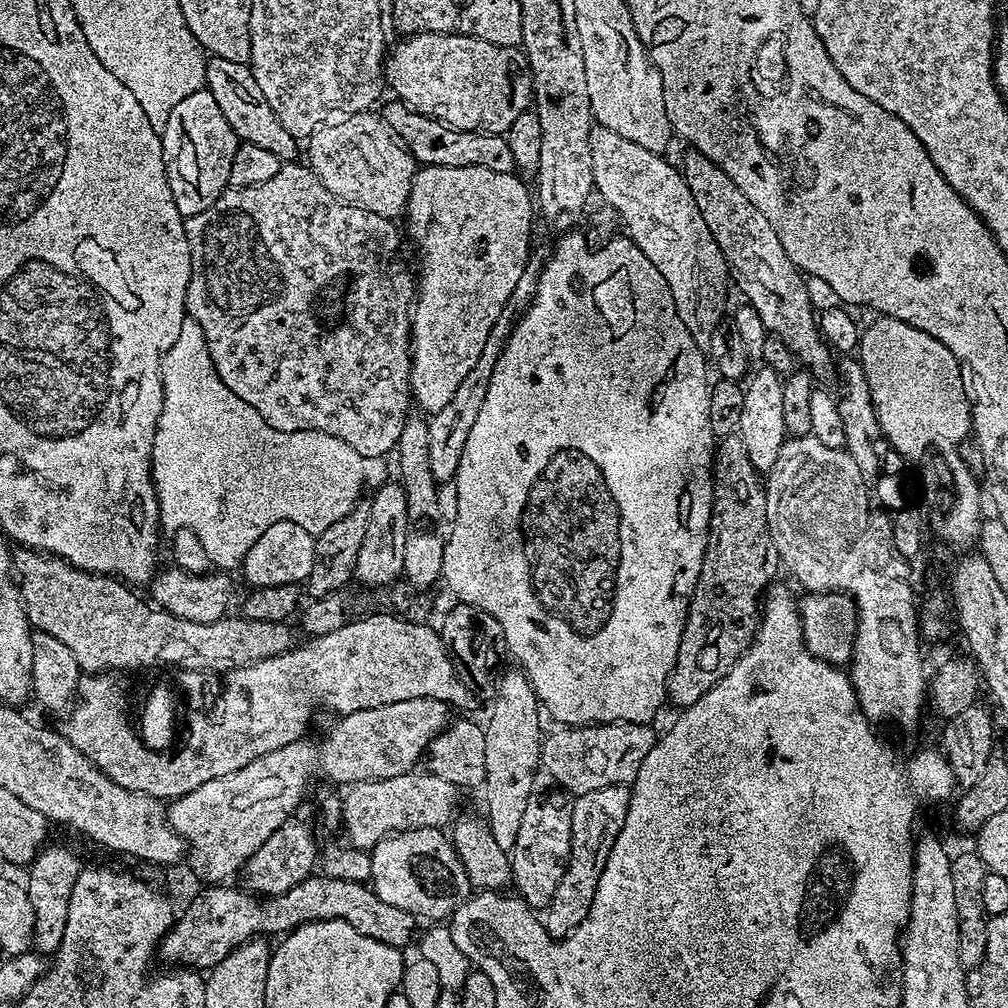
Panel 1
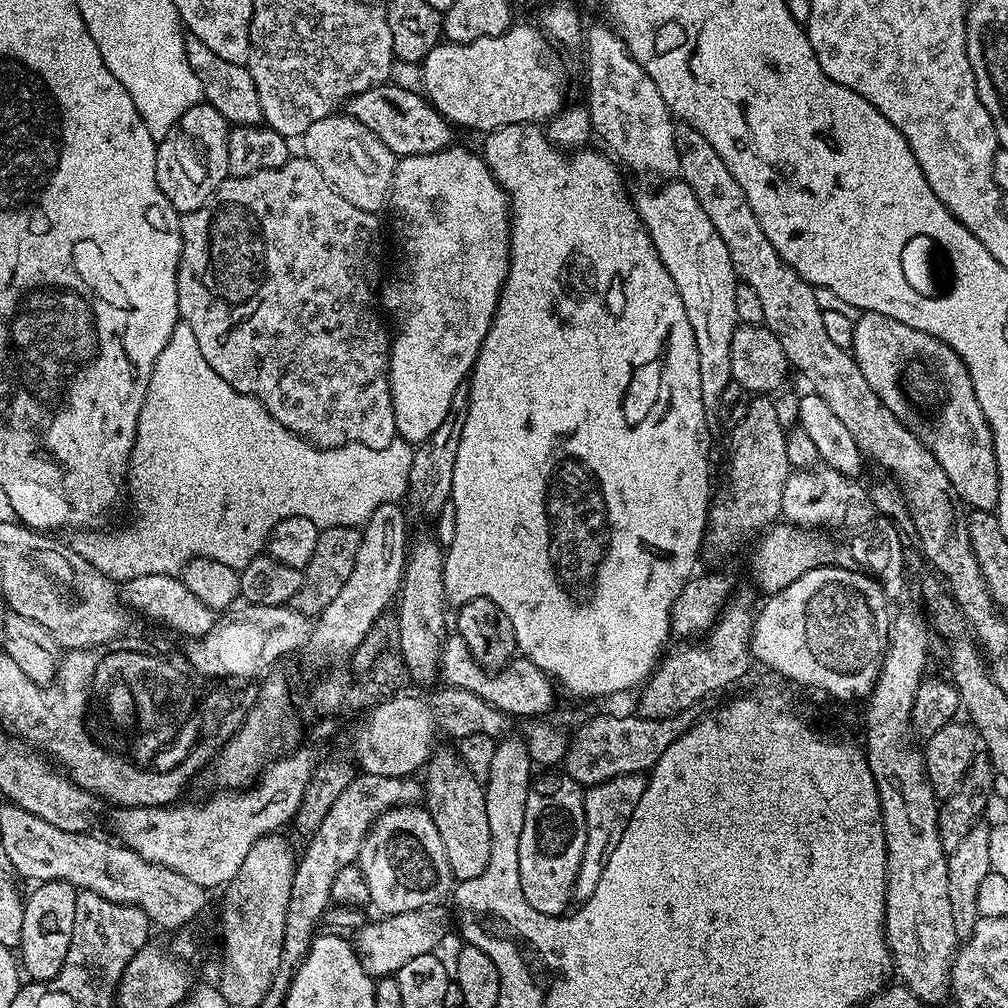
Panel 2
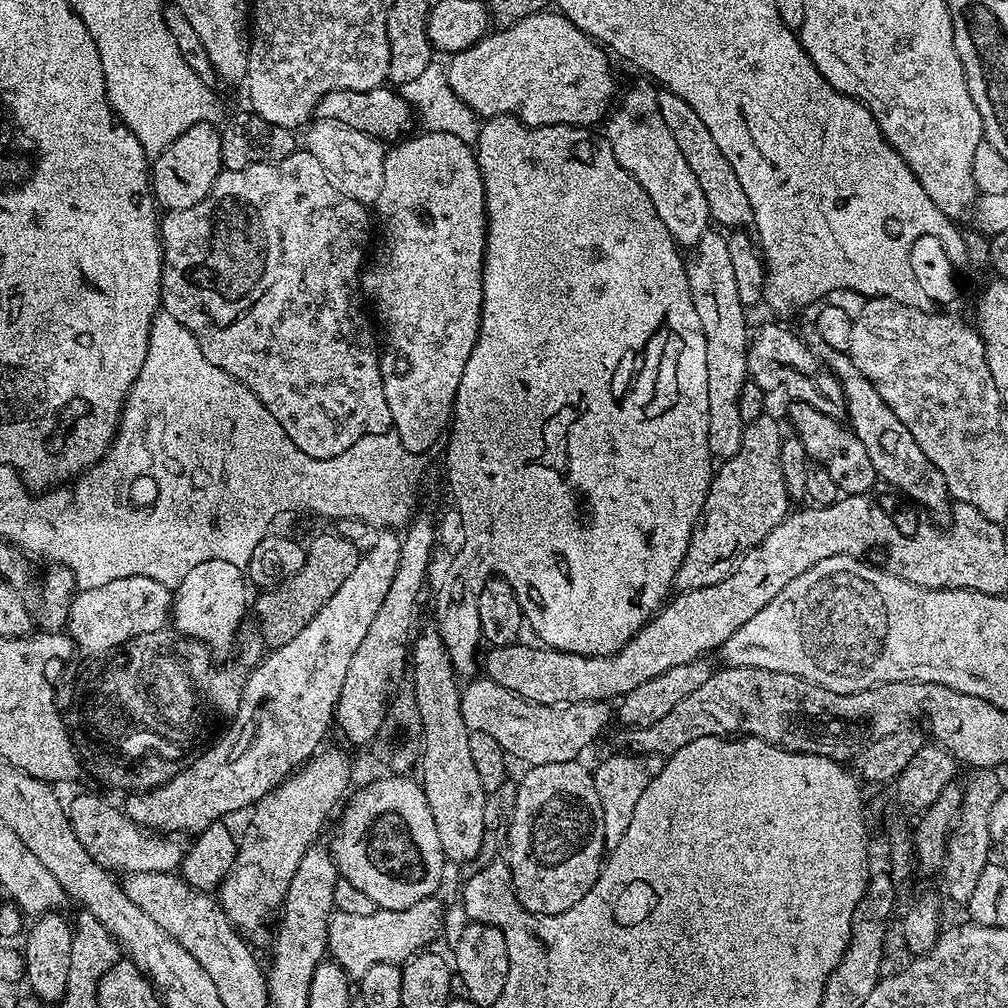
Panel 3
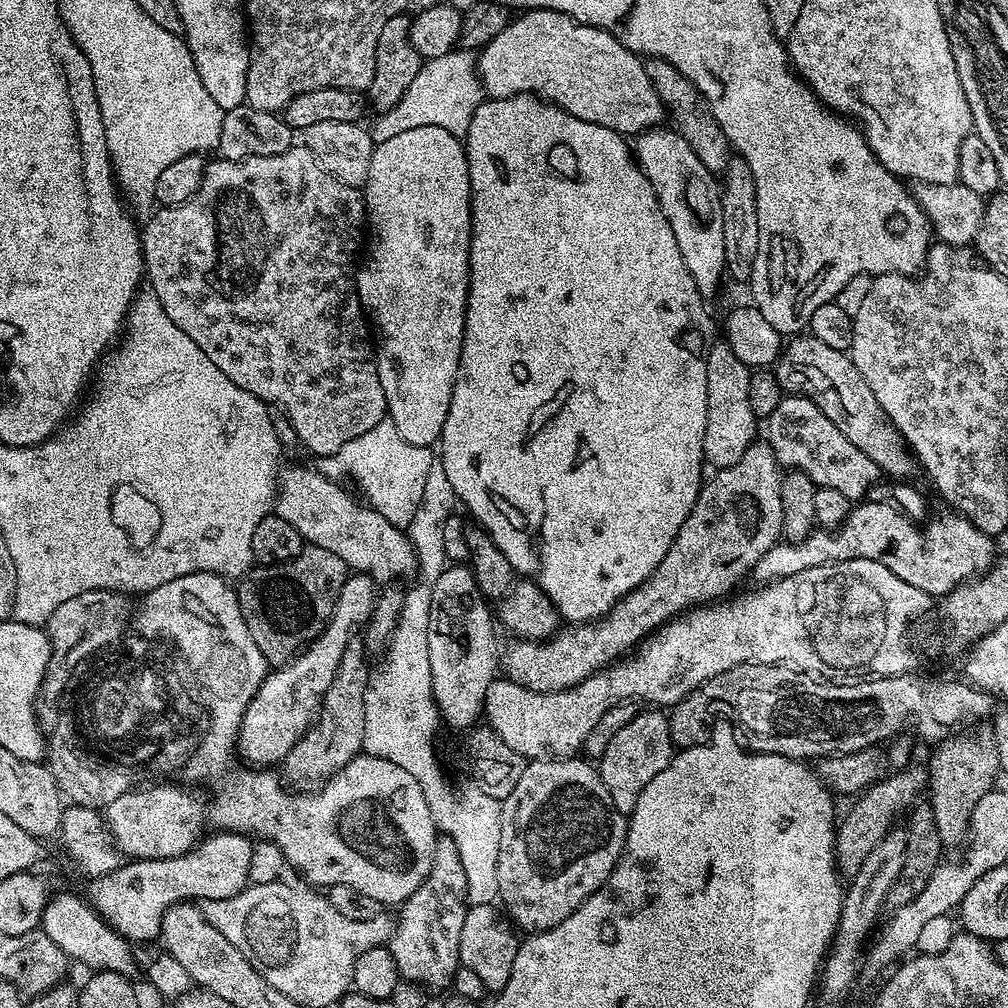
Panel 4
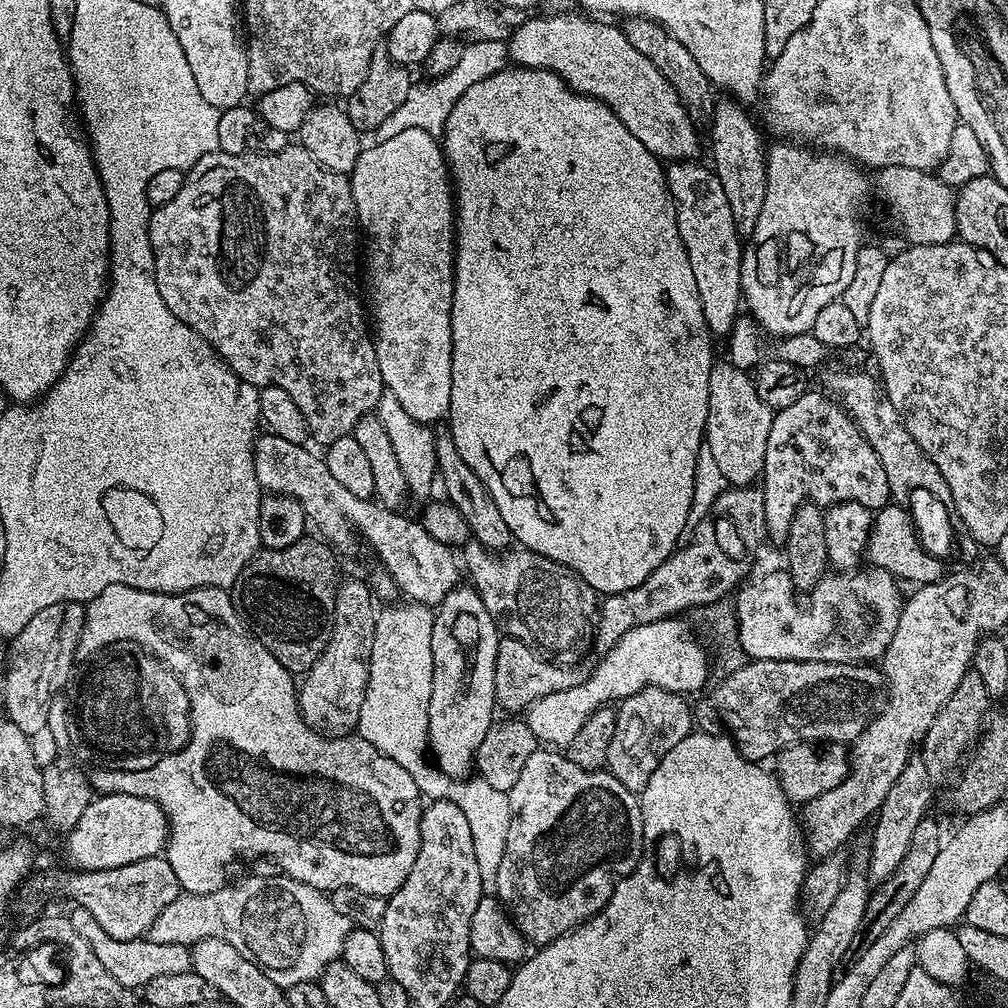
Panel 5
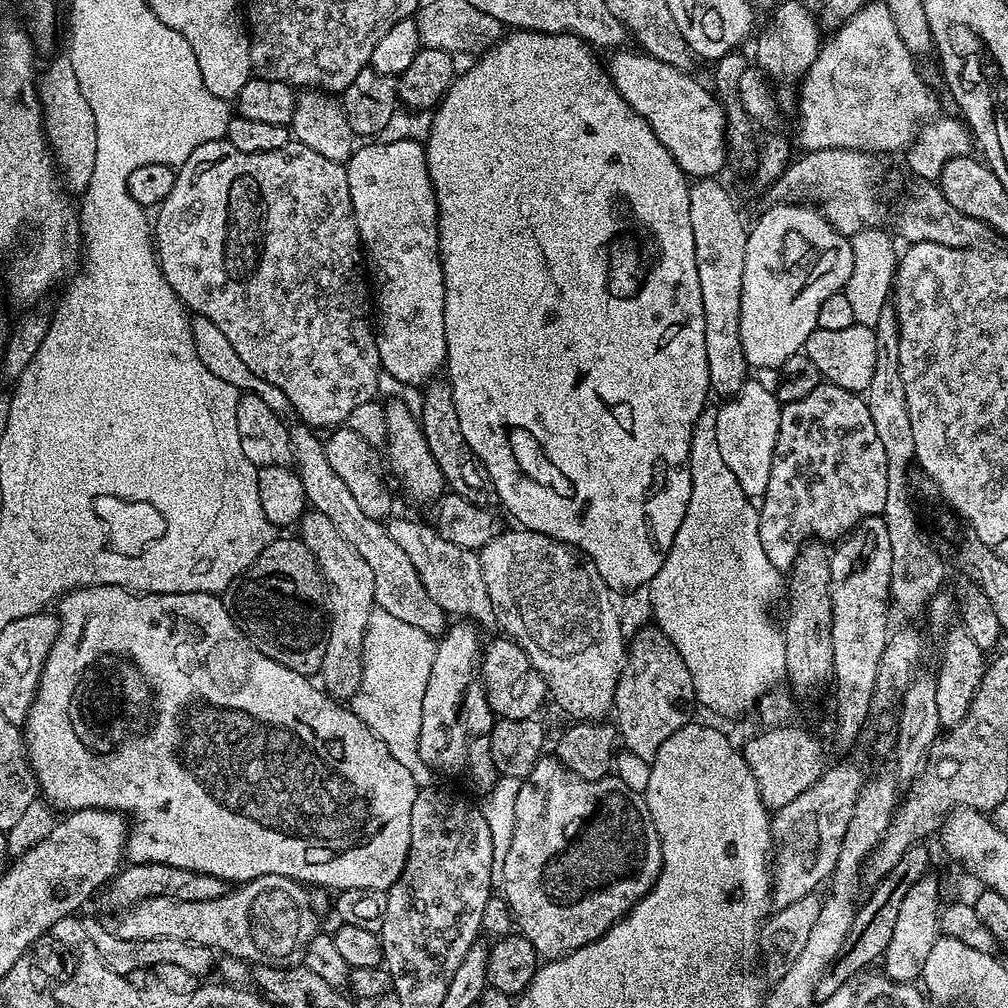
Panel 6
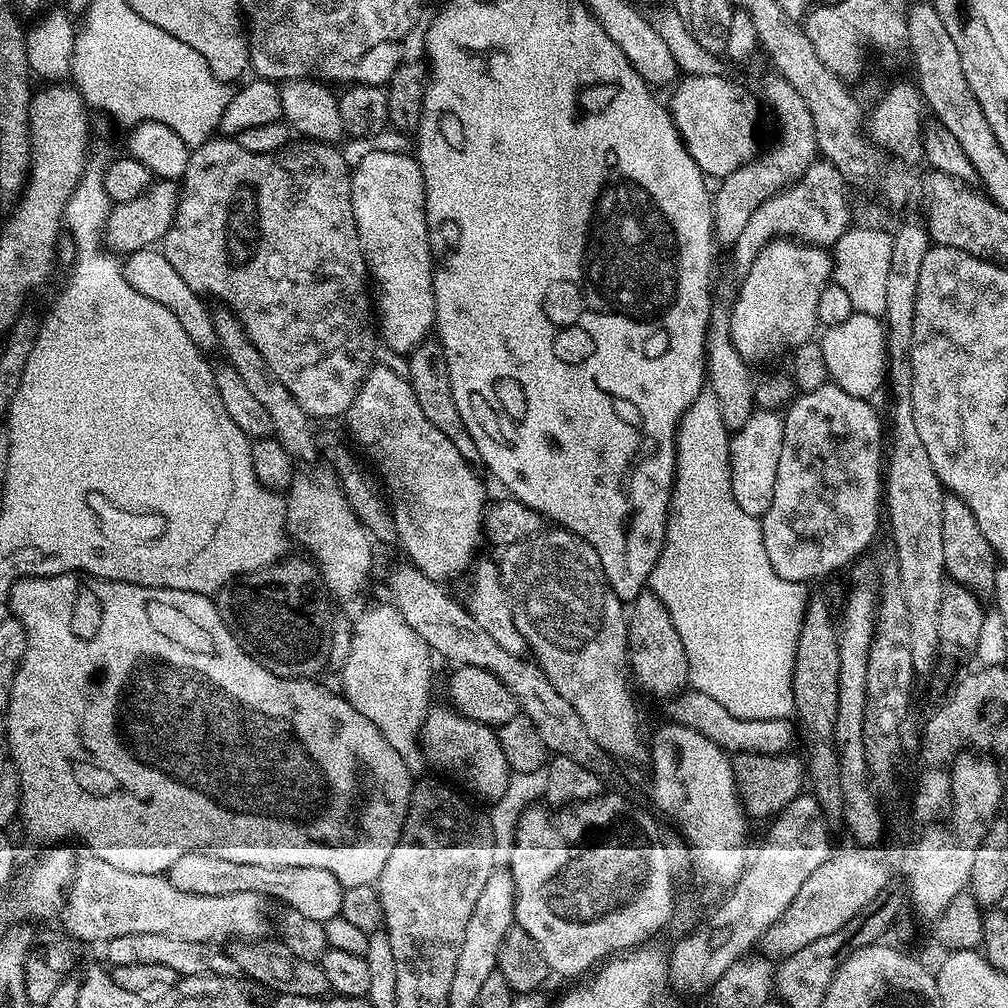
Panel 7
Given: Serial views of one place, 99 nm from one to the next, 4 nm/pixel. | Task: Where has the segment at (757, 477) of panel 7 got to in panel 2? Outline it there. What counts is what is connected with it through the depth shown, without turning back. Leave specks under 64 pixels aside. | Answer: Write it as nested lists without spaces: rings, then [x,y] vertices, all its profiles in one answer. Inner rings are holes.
[[[681,180],[659,186],[657,192],[644,192],[635,197],[636,213],[650,234],[654,250],[658,250],[662,266],[666,266],[670,278],[674,278],[674,286],[678,286],[682,306],[686,306],[686,318],[690,318],[694,342],[698,346],[698,378],[702,378],[704,407],[712,410],[727,384],[733,381],[730,338],[734,338],[738,323],[735,312],[738,277],[732,269],[726,244],[690,186]]]

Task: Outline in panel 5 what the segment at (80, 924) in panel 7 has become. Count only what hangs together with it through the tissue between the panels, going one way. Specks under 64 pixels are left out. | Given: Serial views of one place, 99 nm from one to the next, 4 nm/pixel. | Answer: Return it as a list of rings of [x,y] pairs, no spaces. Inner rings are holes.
[[[283,874],[275,875],[248,876],[210,894],[181,894],[154,919],[147,939],[191,946],[199,940],[218,938],[230,942],[279,988],[287,990],[319,981],[326,966],[341,959],[352,923],[342,918],[331,899],[317,888]]]

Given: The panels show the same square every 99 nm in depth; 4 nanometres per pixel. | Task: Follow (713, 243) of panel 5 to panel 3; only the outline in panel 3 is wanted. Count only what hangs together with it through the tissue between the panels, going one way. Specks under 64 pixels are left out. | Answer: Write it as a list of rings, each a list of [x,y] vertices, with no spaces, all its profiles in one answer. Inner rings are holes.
[[[643,83],[626,89],[624,97],[622,92],[607,117],[606,135],[618,166],[629,172],[638,186],[650,194],[650,202],[654,202],[654,210],[658,210],[658,218],[666,222],[666,230],[670,230],[677,245],[695,246],[710,228],[706,194],[702,194],[702,186],[698,186],[694,170],[690,170],[686,158],[682,158],[682,150],[678,150],[678,142],[674,142],[674,134],[670,134],[662,118],[662,110],[658,110],[657,89],[651,83]]]

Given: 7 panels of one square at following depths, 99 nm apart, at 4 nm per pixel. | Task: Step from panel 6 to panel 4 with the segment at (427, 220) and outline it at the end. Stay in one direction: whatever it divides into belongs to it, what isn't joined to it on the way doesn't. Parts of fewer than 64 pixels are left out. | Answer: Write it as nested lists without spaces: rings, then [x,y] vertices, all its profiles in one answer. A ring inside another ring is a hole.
[[[417,126],[375,145],[362,195],[368,257],[363,257],[357,267],[356,293],[375,331],[380,331],[374,355],[382,394],[386,394],[388,403],[387,419],[398,426],[398,434],[410,446],[432,448],[440,439],[446,414],[450,414],[468,301],[472,191],[461,137],[439,126]]]

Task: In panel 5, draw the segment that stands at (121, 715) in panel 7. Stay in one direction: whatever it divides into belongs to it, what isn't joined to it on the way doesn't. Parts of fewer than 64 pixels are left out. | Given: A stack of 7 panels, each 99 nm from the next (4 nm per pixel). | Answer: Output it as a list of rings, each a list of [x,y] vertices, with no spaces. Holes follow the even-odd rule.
[[[121,584],[106,586],[102,594],[87,601],[84,610],[84,629],[80,632],[84,636],[84,652],[88,652],[88,648],[97,648],[100,644],[104,644],[104,640],[123,640],[130,643],[140,640],[140,644],[156,648],[157,654],[164,656],[167,664],[172,664],[172,668],[180,672],[184,684],[188,684],[188,693],[192,696],[192,716],[196,716],[196,732],[192,732],[192,744],[188,744],[188,752],[180,752],[180,756],[172,756],[172,760],[164,760],[164,764],[155,764],[151,772],[136,772],[136,776],[120,776],[120,772],[112,772],[112,776],[96,776],[96,784],[100,784],[101,790],[136,792],[134,798],[146,798],[163,810],[168,819],[166,857],[187,895],[210,894],[225,887],[230,880],[228,867],[239,856],[265,856],[280,867],[277,869],[283,875],[311,888],[317,888],[325,894],[330,894],[339,888],[357,888],[366,890],[366,894],[378,894],[387,898],[396,893],[402,882],[406,882],[406,874],[414,870],[414,860],[418,858],[420,846],[422,797],[418,786],[414,786],[414,778],[410,778],[410,774],[406,774],[406,770],[402,770],[402,766],[398,766],[394,758],[386,758],[386,754],[374,750],[374,746],[370,746],[370,742],[366,742],[358,734],[336,734],[329,738],[311,728],[304,721],[304,715],[300,713],[298,684],[293,673],[284,669],[282,662],[278,662],[278,658],[274,658],[274,654],[270,654],[270,650],[266,650],[266,646],[262,646],[262,642],[258,642],[258,638],[248,631],[248,627],[240,619],[240,612],[234,606],[231,595],[225,589],[195,588],[177,594],[147,592]]]

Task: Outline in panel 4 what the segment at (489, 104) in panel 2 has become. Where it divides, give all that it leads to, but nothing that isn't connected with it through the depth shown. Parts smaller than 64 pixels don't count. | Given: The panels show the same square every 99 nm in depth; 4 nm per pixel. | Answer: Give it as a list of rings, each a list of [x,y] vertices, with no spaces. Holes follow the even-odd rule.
[[[533,8],[509,19],[508,25],[478,52],[478,71],[483,91],[489,97],[505,100],[507,96],[517,96],[520,92],[531,92],[532,95],[556,104],[566,114],[574,114],[574,118],[582,118],[582,122],[594,122],[598,126],[606,126],[621,134],[639,134],[665,123],[664,104],[658,98],[658,90],[654,90],[654,82],[650,82],[650,74],[646,74],[644,60],[635,52],[626,50],[618,38],[614,38],[606,30],[579,24],[566,14]]]

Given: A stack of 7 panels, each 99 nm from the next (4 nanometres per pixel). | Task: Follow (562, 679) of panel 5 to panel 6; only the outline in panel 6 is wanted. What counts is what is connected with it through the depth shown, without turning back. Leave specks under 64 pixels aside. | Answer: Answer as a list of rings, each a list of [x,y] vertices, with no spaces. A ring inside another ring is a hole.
[[[499,638],[500,640],[492,640],[483,645],[482,648],[482,659],[479,663],[479,675],[480,679],[483,680],[484,690],[485,690],[485,698],[488,699],[489,706],[493,713],[501,720],[531,720],[533,717],[537,715],[536,711],[539,710],[540,707],[543,706],[544,700],[546,704],[546,697],[548,696],[548,687],[544,684],[543,678],[538,674],[538,670],[532,666],[530,662],[530,658],[527,654],[522,651],[514,640],[509,640],[507,638]]]

